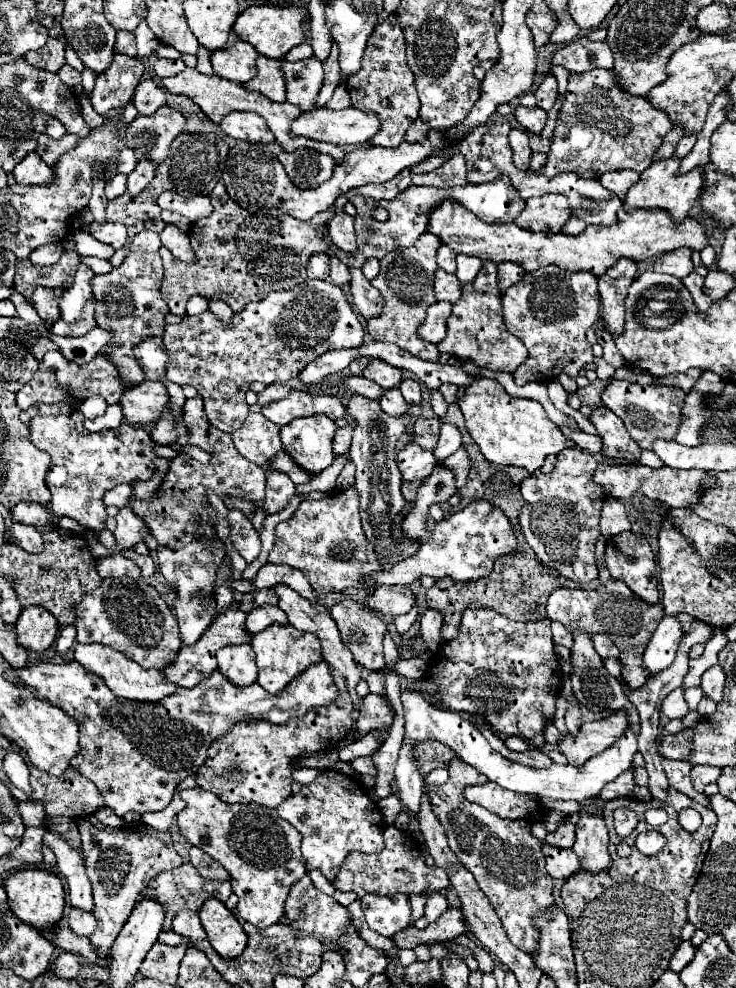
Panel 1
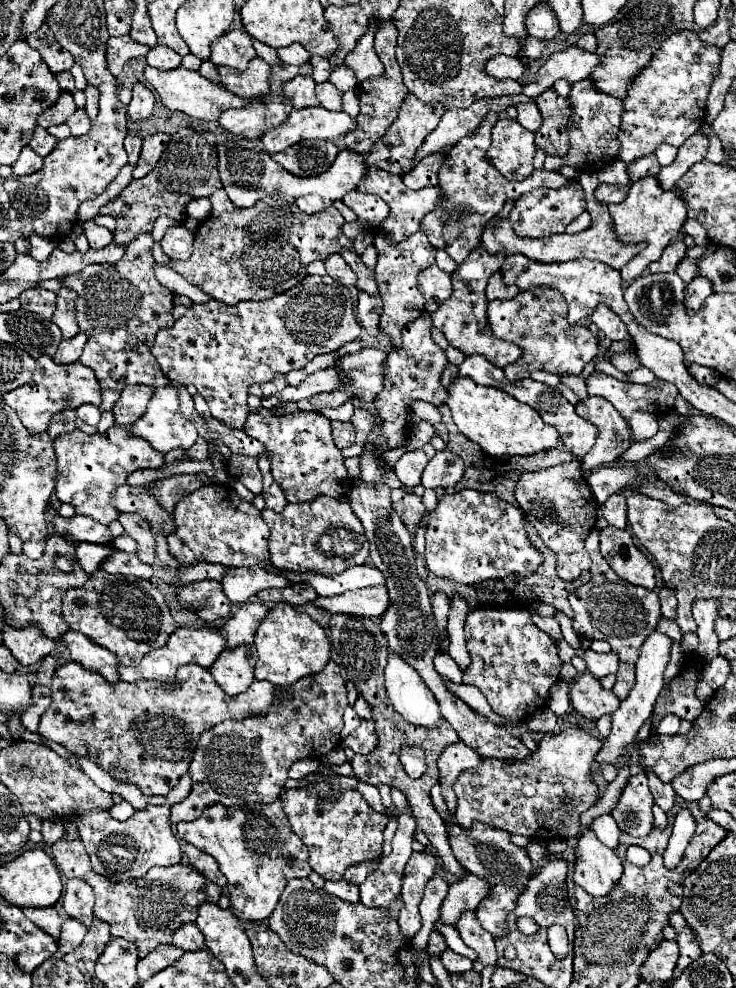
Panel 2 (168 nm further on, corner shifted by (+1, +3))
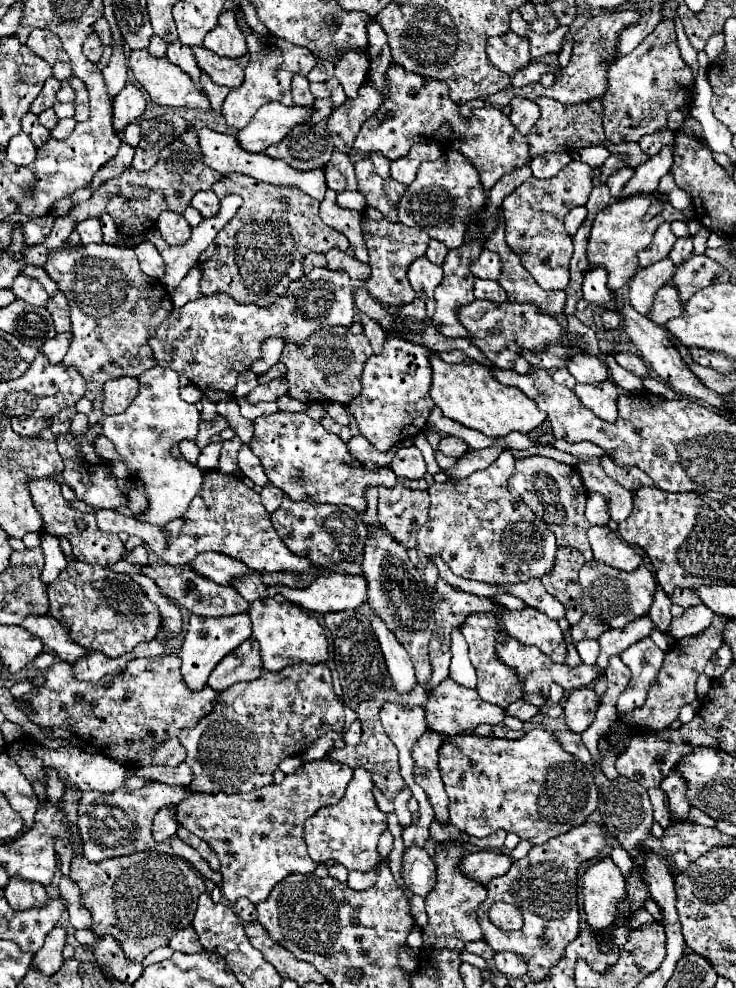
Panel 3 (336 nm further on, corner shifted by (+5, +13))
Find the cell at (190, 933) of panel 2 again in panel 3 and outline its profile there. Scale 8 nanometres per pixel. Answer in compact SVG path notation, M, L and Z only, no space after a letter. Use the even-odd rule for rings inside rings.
M192 927L188 929L182 929L180 933L176 933L170 941L170 947L174 951L180 951L180 953L202 953L202 945L198 943L198 937L196 937L196 931Z

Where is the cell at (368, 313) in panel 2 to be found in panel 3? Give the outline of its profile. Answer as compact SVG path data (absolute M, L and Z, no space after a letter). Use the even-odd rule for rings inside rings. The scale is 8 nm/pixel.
M360 313L360 323L364 327L364 335L368 337L368 341L370 341L372 349L374 349L374 355L378 355L382 351L382 345L384 345L384 331L372 319L364 317L364 313Z

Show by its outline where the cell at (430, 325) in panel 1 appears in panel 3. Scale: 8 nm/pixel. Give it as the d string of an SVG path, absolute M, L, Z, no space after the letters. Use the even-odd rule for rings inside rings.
M388 335L378 357L370 357L360 375L362 391L348 403L348 411L358 423L360 435L378 451L388 451L394 443L416 437L426 429L426 421L434 403L430 401L430 351L424 345L408 345Z

